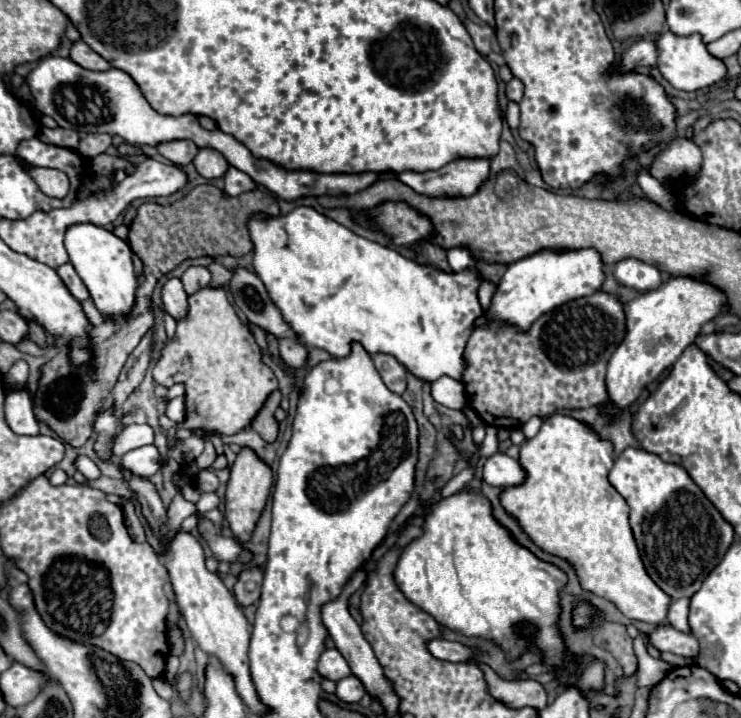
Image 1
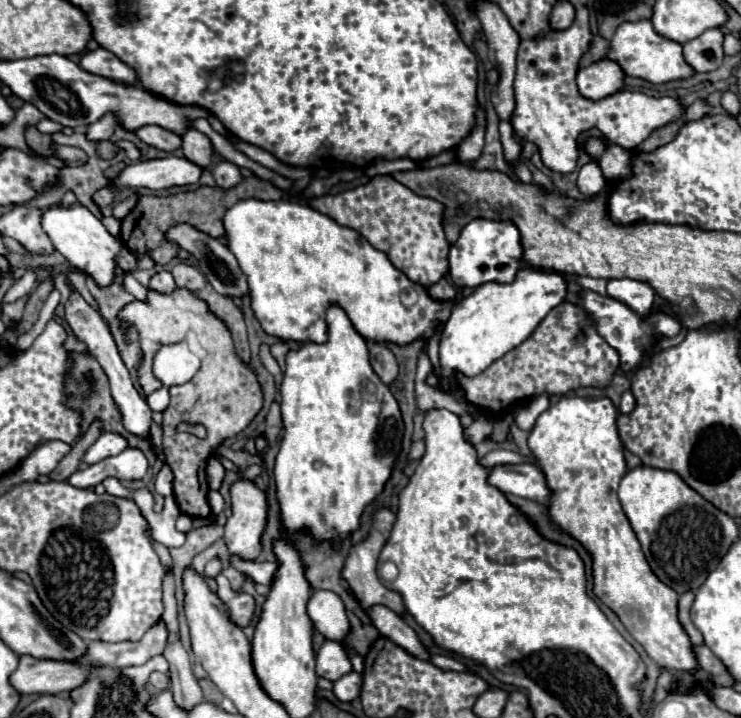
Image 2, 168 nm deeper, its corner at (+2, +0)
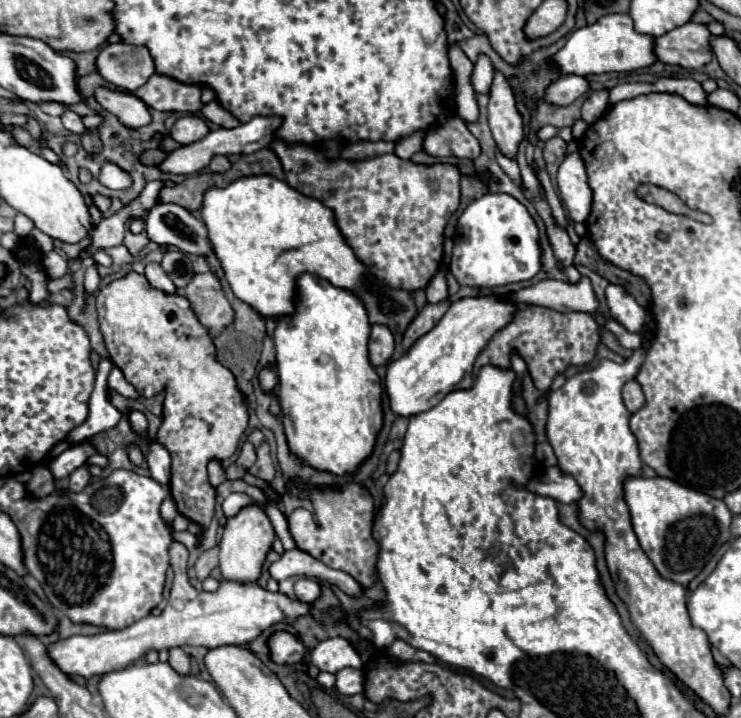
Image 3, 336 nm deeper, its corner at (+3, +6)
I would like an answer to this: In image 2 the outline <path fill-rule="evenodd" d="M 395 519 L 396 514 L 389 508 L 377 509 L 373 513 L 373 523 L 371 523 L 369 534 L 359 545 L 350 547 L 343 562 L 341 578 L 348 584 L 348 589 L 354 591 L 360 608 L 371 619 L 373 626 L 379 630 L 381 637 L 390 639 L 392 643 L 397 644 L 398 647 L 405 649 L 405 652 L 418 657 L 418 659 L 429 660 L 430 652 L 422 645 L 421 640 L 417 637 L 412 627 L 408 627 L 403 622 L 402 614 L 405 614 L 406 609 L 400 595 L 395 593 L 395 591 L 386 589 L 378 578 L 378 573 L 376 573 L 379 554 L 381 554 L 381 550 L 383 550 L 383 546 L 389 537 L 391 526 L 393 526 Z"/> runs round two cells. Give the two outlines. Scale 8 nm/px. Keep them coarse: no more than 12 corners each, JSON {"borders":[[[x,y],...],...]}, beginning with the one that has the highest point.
{"borders":[[[373,513],[369,534],[350,547],[341,578],[360,608],[385,605],[405,614],[400,595],[376,573],[396,514]],[[379,604],[362,608],[379,630],[405,652],[429,660],[412,627]]]}

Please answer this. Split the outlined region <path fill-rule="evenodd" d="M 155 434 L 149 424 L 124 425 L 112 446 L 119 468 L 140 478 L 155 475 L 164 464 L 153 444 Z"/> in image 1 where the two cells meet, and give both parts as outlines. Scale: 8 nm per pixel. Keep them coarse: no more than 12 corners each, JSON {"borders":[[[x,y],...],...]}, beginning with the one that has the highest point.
{"borders":[[[149,424],[124,425],[112,446],[117,458],[153,444]],[[151,444],[117,457],[121,470],[149,478],[163,467]]]}

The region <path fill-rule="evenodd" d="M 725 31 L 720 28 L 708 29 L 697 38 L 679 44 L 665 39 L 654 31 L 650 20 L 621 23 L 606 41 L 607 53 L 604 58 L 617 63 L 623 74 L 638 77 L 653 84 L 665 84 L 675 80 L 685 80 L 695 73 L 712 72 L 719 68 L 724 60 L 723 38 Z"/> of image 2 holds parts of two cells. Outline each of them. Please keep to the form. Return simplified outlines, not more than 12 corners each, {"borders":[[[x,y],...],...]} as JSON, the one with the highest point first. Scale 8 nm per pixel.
{"borders":[[[650,20],[621,23],[604,58],[653,84],[695,74]],[[708,29],[682,44],[695,73],[712,72],[724,60],[725,31]]]}

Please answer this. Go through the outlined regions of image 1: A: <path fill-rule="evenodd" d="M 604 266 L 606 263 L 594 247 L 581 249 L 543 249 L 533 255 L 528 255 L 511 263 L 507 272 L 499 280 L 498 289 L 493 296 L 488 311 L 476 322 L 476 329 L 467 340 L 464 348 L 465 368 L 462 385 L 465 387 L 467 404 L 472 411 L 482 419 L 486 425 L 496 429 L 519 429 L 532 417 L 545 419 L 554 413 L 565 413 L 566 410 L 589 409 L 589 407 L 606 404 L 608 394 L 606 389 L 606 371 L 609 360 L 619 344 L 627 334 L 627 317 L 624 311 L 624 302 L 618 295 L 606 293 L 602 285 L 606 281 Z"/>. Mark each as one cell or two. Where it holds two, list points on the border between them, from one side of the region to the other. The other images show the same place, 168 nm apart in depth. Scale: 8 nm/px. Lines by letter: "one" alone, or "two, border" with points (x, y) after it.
A: two, border (601, 290), (551, 308), (525, 329), (497, 320), (486, 321), (476, 326)

